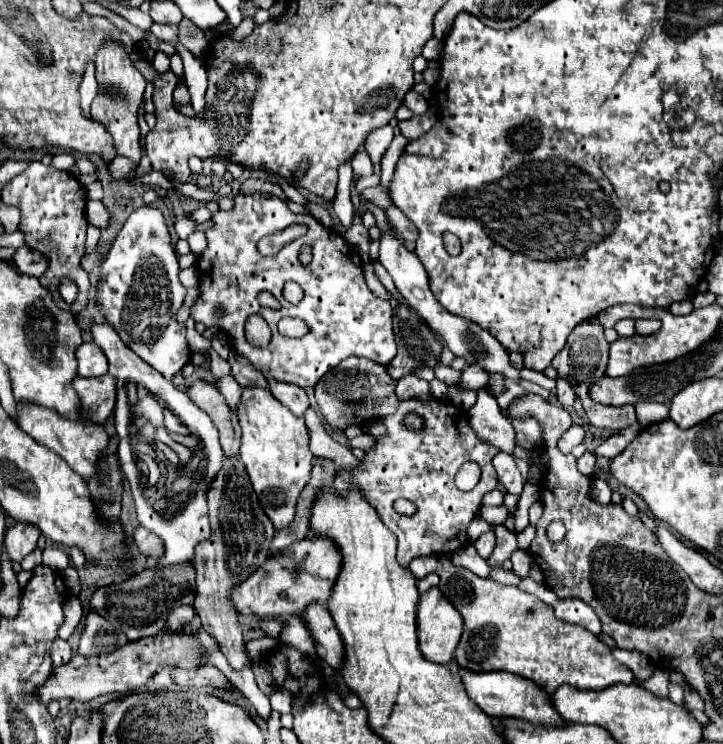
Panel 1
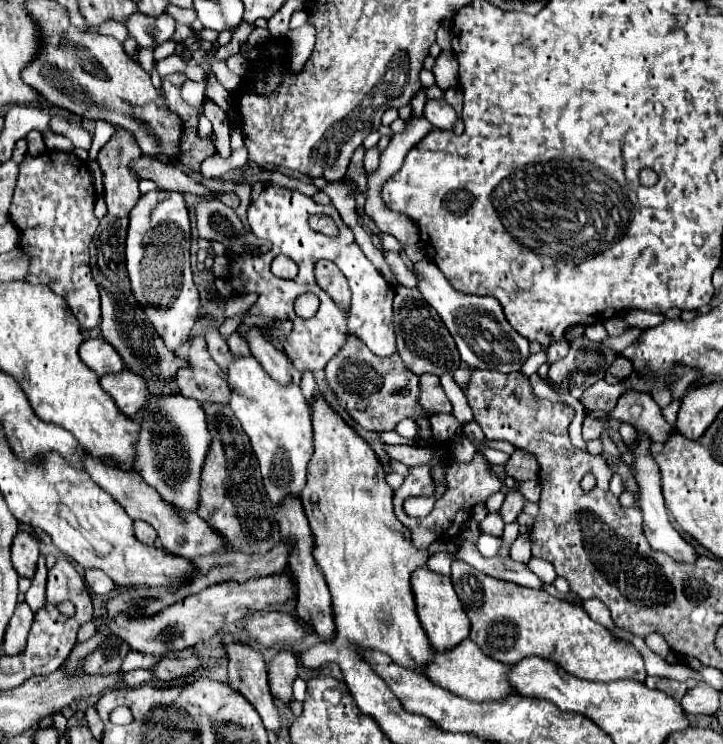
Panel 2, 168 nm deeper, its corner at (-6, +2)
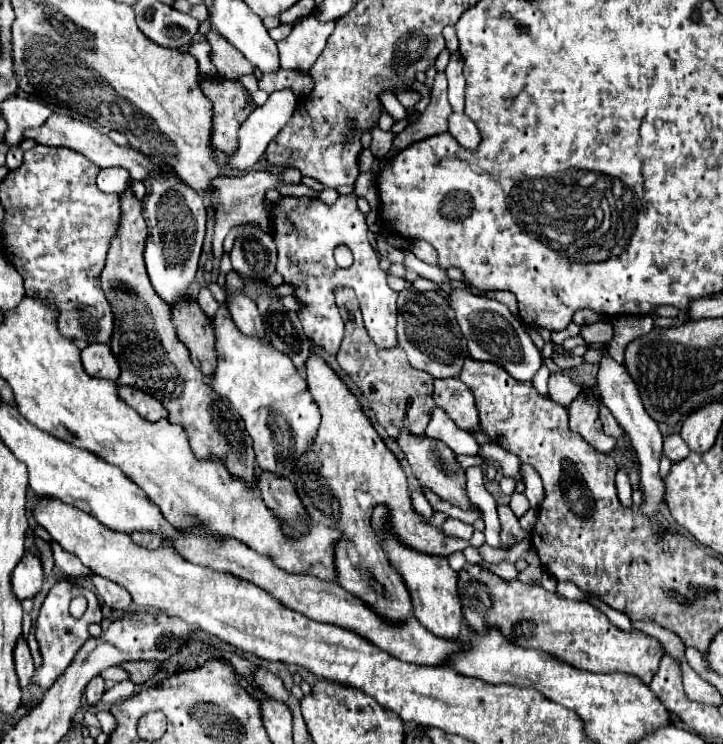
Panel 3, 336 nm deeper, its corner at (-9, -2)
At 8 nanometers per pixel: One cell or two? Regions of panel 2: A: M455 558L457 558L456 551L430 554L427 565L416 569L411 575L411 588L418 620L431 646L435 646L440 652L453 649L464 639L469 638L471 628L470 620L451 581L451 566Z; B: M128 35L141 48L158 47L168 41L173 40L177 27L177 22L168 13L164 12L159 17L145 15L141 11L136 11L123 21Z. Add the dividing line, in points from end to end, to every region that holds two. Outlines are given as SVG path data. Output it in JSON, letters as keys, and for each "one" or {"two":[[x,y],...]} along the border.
{"A":{"two":[[427,565],[434,572],[450,576]]},"B":"one"}

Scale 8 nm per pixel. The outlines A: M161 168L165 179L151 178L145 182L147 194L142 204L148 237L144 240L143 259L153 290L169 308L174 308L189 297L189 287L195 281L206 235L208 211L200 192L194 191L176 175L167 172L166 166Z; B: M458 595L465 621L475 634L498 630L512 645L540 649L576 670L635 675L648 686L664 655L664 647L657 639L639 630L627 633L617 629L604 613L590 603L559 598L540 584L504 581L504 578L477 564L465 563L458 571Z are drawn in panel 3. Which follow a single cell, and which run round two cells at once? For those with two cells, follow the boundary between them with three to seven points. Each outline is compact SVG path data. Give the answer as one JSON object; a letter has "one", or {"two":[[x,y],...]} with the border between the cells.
{"A":"one","B":"one"}

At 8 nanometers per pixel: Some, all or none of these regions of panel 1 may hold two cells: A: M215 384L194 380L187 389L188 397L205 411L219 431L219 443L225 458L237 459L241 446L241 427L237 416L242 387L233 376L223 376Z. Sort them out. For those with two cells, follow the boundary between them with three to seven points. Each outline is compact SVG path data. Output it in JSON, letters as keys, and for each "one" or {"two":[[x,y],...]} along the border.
{"A":{"two":[[215,384],[224,402],[236,412]]}}

